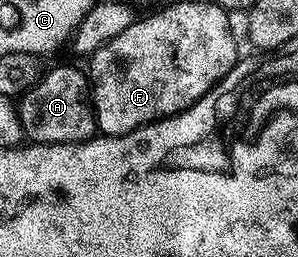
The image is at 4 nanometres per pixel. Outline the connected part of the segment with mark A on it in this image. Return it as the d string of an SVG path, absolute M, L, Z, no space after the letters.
M68 64L61 68L48 68L37 85L19 97L20 121L24 126L25 137L31 143L83 144L97 135L90 80L81 69L80 72Z

